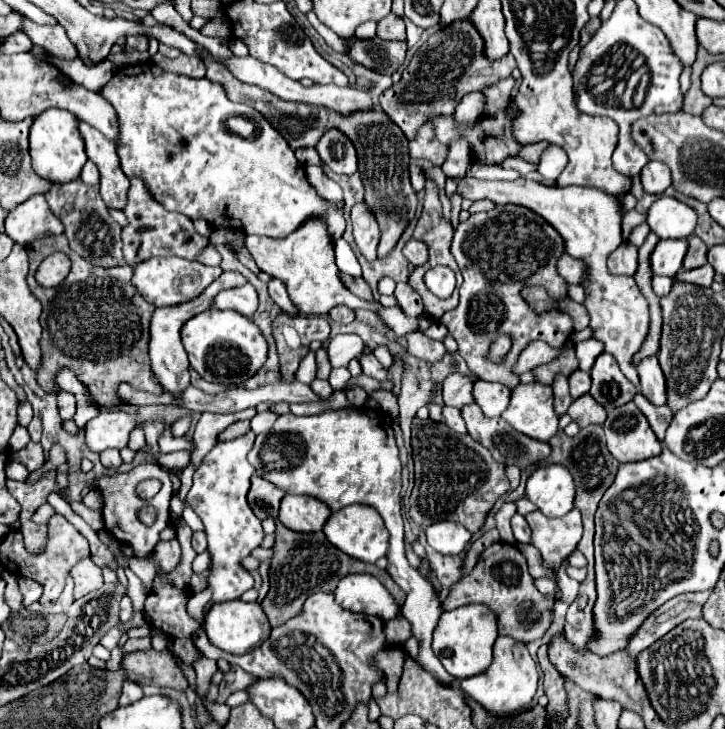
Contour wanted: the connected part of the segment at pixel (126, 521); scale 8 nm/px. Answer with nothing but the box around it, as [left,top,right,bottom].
[92,464,172,556]

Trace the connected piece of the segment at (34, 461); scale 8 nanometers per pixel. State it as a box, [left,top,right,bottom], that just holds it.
[12,442,44,472]

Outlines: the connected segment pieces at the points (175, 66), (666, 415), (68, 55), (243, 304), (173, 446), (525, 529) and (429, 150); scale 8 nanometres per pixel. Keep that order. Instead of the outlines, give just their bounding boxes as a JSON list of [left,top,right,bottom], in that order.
[[151,52,204,78],[634,392,672,442],[24,18,78,60],[212,282,258,316],[158,430,192,452],[510,512,530,544],[410,124,448,166]]

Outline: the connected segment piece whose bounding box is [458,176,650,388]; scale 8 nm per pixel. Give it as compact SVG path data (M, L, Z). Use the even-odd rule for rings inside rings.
M462 178L458 180L458 194L462 198L482 200L488 198L496 204L518 204L526 206L534 212L538 212L542 218L546 218L564 238L566 242L566 254L574 258L584 258L588 270L586 270L586 310L590 314L590 326L594 328L594 336L604 342L604 352L610 352L624 376L638 388L638 372L632 364L634 354L640 350L642 342L646 340L646 334L650 330L650 314L648 314L648 302L642 298L642 292L638 290L638 284L634 278L626 276L610 276L606 270L606 258L608 254L620 246L622 242L622 230L620 230L620 198L608 196L596 188L578 188L578 186L546 186L538 184L526 178L518 178L514 182L508 180L496 180L486 182L478 178Z

